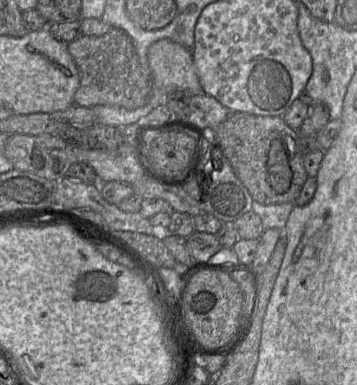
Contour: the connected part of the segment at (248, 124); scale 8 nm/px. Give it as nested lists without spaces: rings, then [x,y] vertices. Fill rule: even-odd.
[[[231,112],[211,132],[253,200],[263,205],[295,202],[309,176],[303,165],[301,137],[282,117]]]

